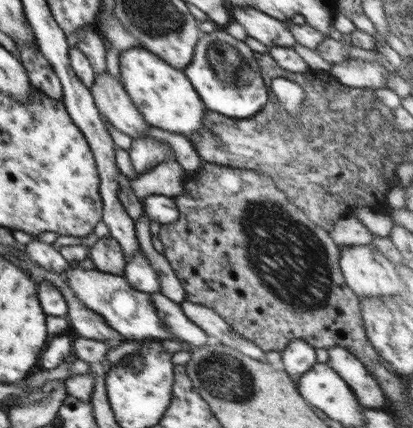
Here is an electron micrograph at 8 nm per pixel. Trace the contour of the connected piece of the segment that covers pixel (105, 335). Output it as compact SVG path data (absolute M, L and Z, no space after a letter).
M18 244L18 249L22 251L20 259L24 261L24 267L43 281L52 281L64 295L69 309L66 318L69 320L70 332L74 336L106 342L110 349L116 348L126 341L126 337L122 337L116 329L112 329L101 315L86 307L78 296L72 294L72 288L66 284L66 270L53 272L38 265L34 266L30 256L26 254L25 246Z

